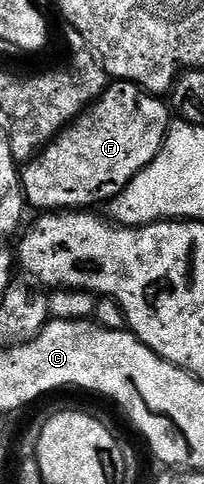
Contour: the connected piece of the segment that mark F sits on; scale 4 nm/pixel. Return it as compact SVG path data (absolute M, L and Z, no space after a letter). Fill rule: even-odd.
M124 81L110 82L109 86L105 88L105 92L97 98L96 103L89 108L88 111L82 113L78 119L72 120L69 126L65 128L48 147L44 148L40 153L32 156L28 160L29 163L24 164L23 170L20 172L21 189L25 192L25 202L30 208L38 207L38 212L41 213L60 213L63 211L80 211L82 209L93 209L100 199L104 201L111 201L115 196L120 195L121 191L129 182L139 174L143 169L147 169L147 165L151 165L151 161L155 161L155 157L159 153L159 149L165 144L165 138L169 136L169 129L171 126L171 107L164 98L149 94L136 83L126 83Z

